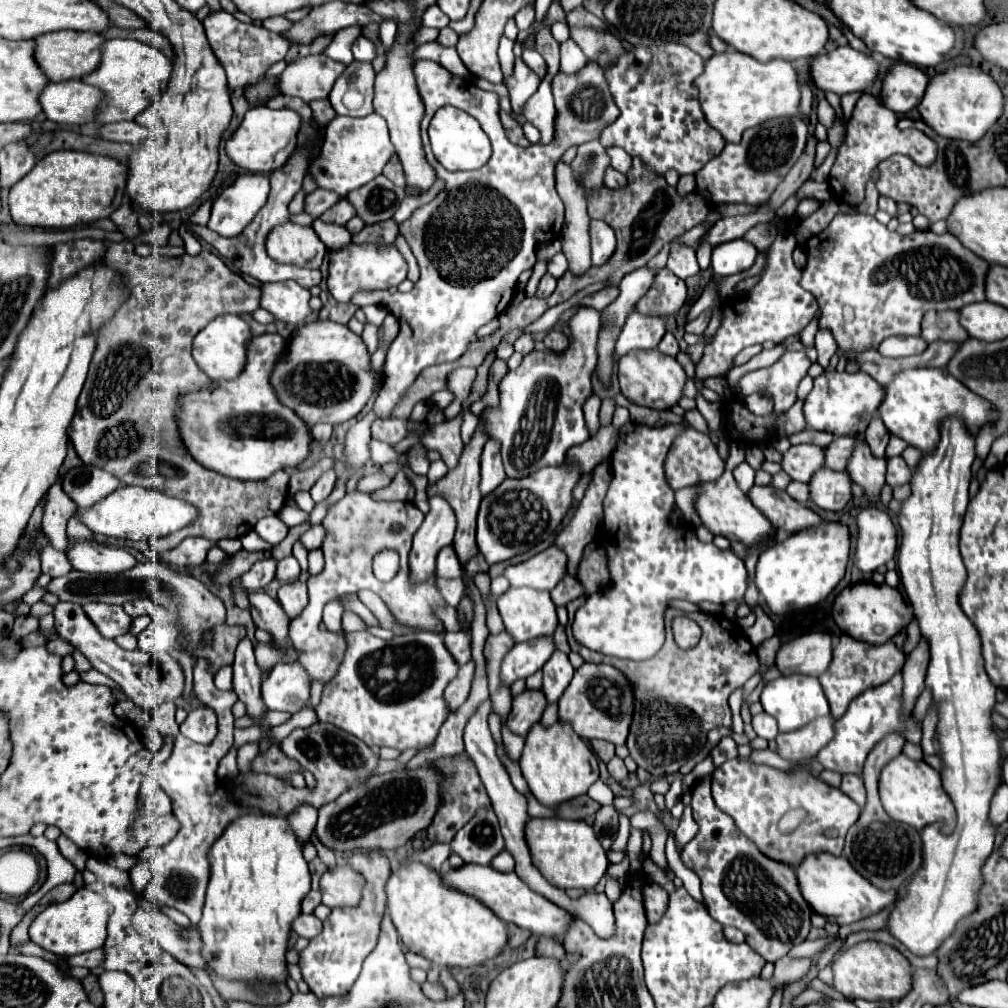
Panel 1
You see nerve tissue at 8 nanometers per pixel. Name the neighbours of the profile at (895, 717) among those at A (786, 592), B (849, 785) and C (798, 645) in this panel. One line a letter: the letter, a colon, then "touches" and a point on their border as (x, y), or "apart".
A: apart
B: touches (852, 773)
C: apart

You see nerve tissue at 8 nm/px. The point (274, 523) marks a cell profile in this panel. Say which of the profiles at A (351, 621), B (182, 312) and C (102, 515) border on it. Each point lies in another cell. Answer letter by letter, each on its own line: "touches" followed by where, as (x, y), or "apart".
A: apart
B: touches (264, 517)
C: apart

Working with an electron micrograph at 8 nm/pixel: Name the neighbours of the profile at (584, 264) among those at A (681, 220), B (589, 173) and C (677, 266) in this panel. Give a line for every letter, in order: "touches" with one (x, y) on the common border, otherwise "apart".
A: touches (580, 275)
B: touches (577, 182)
C: apart

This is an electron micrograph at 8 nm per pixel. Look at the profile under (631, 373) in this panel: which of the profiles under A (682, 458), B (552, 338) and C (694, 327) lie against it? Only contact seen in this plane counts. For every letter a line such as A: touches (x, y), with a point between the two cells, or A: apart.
A: apart
B: apart
C: apart

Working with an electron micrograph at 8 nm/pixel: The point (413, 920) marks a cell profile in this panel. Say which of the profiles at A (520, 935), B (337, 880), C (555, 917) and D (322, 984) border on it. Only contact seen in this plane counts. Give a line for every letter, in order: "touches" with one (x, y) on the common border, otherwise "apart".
A: touches (508, 934)
B: apart
C: touches (472, 898)
D: touches (385, 889)

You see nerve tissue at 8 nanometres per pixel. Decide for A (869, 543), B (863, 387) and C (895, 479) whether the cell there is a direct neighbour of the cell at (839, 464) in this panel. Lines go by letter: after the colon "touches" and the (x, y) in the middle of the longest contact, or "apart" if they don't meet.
A: apart
B: touches (847, 435)
C: apart

